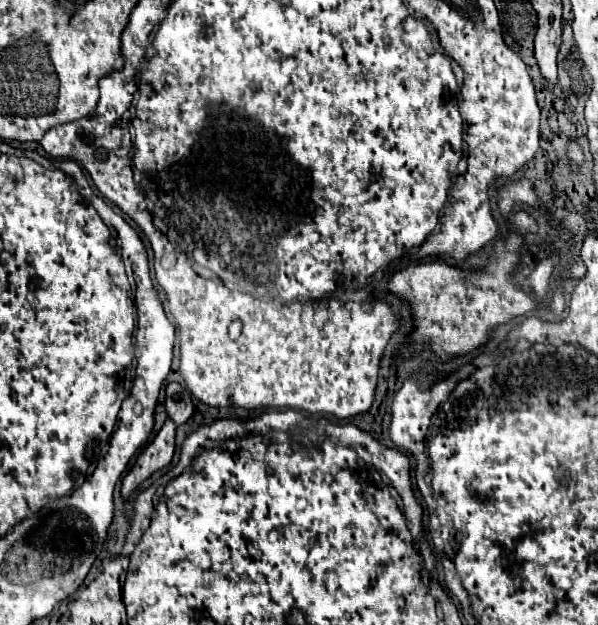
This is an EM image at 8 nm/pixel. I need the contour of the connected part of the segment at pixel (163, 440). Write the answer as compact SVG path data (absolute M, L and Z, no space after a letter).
M166 420L164 426L162 426L162 430L140 452L140 456L136 458L136 464L126 474L126 478L122 482L122 494L124 494L124 498L128 494L132 494L132 490L138 488L156 470L160 470L162 466L170 464L170 460L174 456L174 434L176 434L176 424L172 420Z

